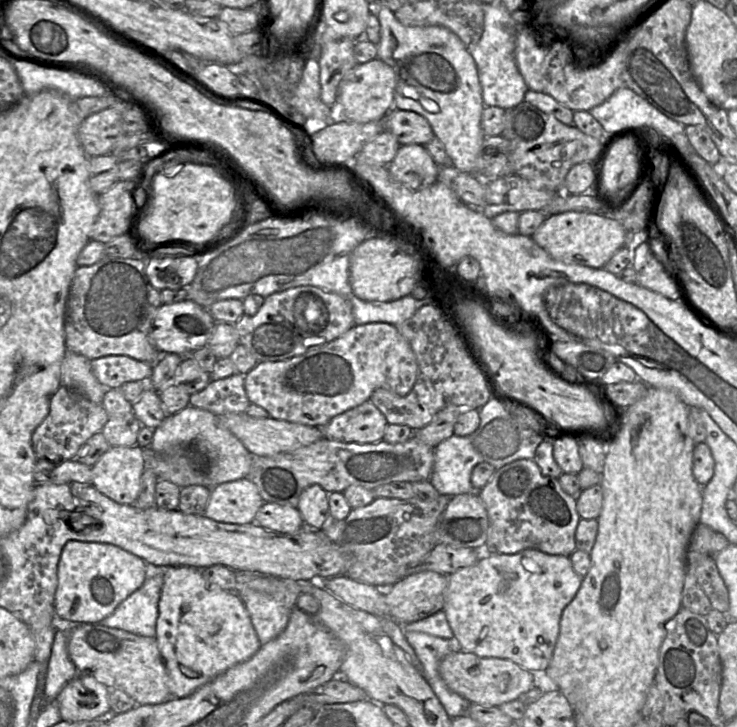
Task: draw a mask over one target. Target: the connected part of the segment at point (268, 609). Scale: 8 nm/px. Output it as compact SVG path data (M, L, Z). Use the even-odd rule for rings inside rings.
M239 582L237 595L250 615L261 646L277 638L285 630L291 612L285 605Z

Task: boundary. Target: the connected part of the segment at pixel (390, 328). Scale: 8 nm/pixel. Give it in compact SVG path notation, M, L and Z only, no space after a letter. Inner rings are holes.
M368 323L355 325L339 338L313 347L302 355L283 361L258 363L244 376L244 386L250 403L265 409L270 417L323 427L335 416L369 401L372 393L378 388L406 396L416 383L417 371L415 354L396 326L387 323Z

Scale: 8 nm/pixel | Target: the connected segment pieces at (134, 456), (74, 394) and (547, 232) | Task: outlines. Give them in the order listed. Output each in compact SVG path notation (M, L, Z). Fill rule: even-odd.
M137 444L109 447L91 467L91 484L99 492L119 504L131 505L141 488L147 451Z
M61 385L50 399L47 416L32 433L31 444L36 458L54 462L72 459L89 437L101 431L108 419L102 403L94 403L81 393Z
M575 211L548 215L531 237L553 259L595 269L603 268L627 243L627 233L617 220L601 214Z

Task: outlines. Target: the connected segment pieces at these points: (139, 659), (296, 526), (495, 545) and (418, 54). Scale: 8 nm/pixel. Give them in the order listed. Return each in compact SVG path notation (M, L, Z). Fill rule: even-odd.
M99 623L69 626L68 655L79 673L93 676L109 689L128 694L136 705L161 704L173 698L156 638L144 637Z
M273 502L264 503L259 508L254 523L267 530L283 534L293 534L304 528L297 507Z
M520 459L496 470L490 481L477 491L488 514L489 529L485 547L487 555L516 554L535 549L549 555L570 557L576 550L575 532L580 521L576 497L567 494L557 478L544 476L532 459Z
M387 7L375 10L381 25L377 58L391 66L396 75L393 108L413 111L427 119L435 137L444 144L453 166L475 174L476 161L486 138L481 128L485 104L477 66L468 48L446 27L404 26ZM421 96L435 101L440 111L427 111L419 102Z

